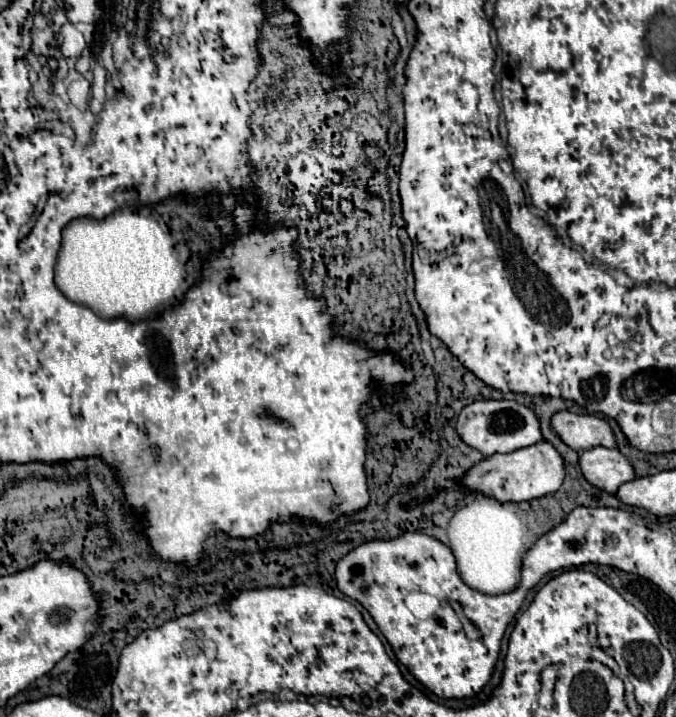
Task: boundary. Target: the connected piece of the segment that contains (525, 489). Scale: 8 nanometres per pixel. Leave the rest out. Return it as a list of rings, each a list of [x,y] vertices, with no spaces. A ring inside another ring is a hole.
[[[539,441],[535,445],[511,451],[511,453],[495,453],[475,467],[469,469],[469,473],[463,477],[463,485],[473,491],[481,491],[497,501],[531,501],[537,497],[543,497],[547,493],[555,493],[565,479],[565,459],[561,453],[549,443]]]

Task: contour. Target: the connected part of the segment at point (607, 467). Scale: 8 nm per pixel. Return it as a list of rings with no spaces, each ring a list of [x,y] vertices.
[[[595,447],[591,451],[581,451],[579,465],[585,479],[607,493],[617,493],[619,485],[635,479],[631,461],[619,449]]]

